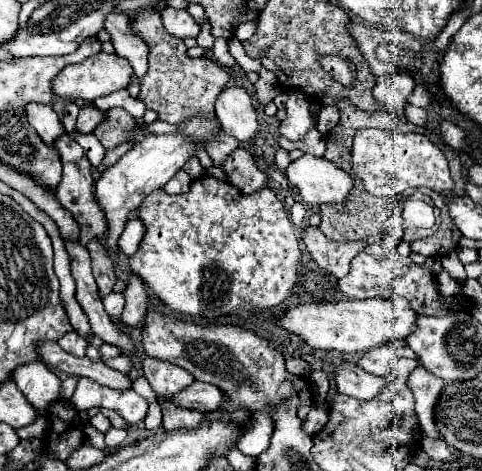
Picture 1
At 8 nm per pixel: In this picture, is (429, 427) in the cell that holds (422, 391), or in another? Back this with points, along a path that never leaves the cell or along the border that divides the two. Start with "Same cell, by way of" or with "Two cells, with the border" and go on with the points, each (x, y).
Same cell, by way of (424, 409)

